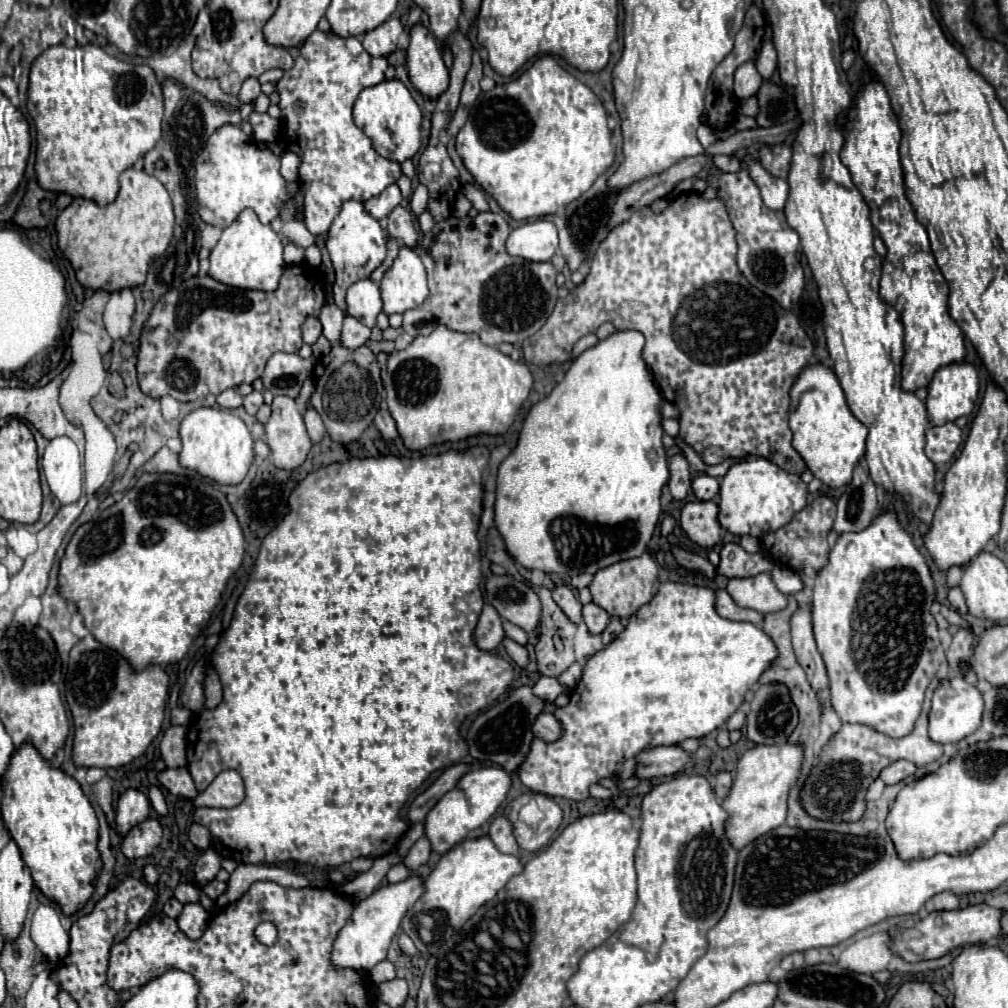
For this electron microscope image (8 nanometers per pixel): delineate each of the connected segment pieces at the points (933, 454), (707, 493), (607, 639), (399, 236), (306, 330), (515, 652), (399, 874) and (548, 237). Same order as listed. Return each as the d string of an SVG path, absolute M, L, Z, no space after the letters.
M946 422L942 426L928 426L926 456L936 464L948 462L955 456L962 441L962 430L954 422Z
M698 474L694 480L692 480L692 490L696 494L698 500L714 500L718 496L718 480L708 476L708 474Z
M610 618L610 624L602 632L602 642L610 644L622 630L624 630L624 622L620 618Z
M396 206L390 212L388 232L390 232L392 238L396 238L398 242L402 242L408 248L416 248L416 244L418 244L418 230L412 222L412 214L402 206Z
M308 316L308 320L302 324L302 338L306 344L314 344L318 340L318 336L322 334L322 324L318 318Z
M504 636L502 644L504 644L508 656L510 656L522 670L526 670L526 664L528 664L528 652L526 652L526 648L524 648L522 644L516 644L516 642L510 640L508 636Z
M396 864L396 866L392 866L392 868L388 870L386 878L388 878L388 882L390 882L390 884L396 884L396 882L406 880L406 876L408 876L408 874L410 874L410 872L408 872L408 868L406 868L406 866Z
M534 220L514 228L506 240L506 252L532 262L548 262L558 250L556 226L550 220Z

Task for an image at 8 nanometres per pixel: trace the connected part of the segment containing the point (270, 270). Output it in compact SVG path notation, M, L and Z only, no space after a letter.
M242 210L238 218L222 232L222 238L210 252L208 274L222 284L242 290L276 290L284 270L282 254L284 246L280 236L270 226L264 226L252 210Z

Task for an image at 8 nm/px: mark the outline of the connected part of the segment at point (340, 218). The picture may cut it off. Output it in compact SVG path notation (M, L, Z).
M346 202L342 206L340 214L334 218L334 222L328 230L326 248L328 248L330 260L332 260L332 266L334 266L334 272L336 272L334 300L344 310L344 314L346 314L344 294L346 294L348 286L354 284L356 280L370 278L370 274L384 262L384 258L386 258L386 240L388 240L388 232L382 230L380 222L376 218L372 218L364 210L364 204L360 204L360 202Z

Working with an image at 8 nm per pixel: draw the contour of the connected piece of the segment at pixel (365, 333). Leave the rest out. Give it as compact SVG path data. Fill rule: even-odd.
M352 316L344 318L344 326L342 326L342 334L340 334L340 346L358 348L358 346L364 346L368 338L370 338L370 330L364 324L360 324Z

